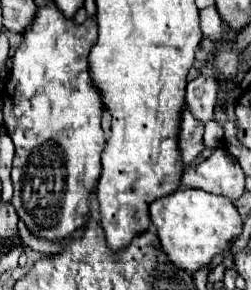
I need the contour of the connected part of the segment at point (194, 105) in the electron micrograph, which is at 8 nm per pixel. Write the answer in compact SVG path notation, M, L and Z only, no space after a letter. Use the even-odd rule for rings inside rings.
M200 75L192 79L186 87L186 103L196 119L206 123L214 115L214 105L218 99L220 83L216 75Z

